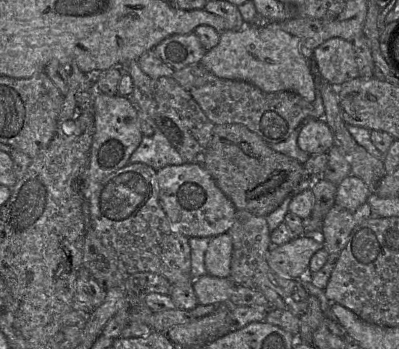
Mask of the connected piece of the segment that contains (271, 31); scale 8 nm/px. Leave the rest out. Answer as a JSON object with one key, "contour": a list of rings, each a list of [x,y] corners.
{"contour":[[[278,23],[246,24],[242,29],[225,30],[220,33],[218,44],[207,51],[200,64],[222,79],[243,81],[264,92],[294,92],[310,103],[316,97],[314,77],[306,59],[299,50],[299,39],[281,29]]]}

